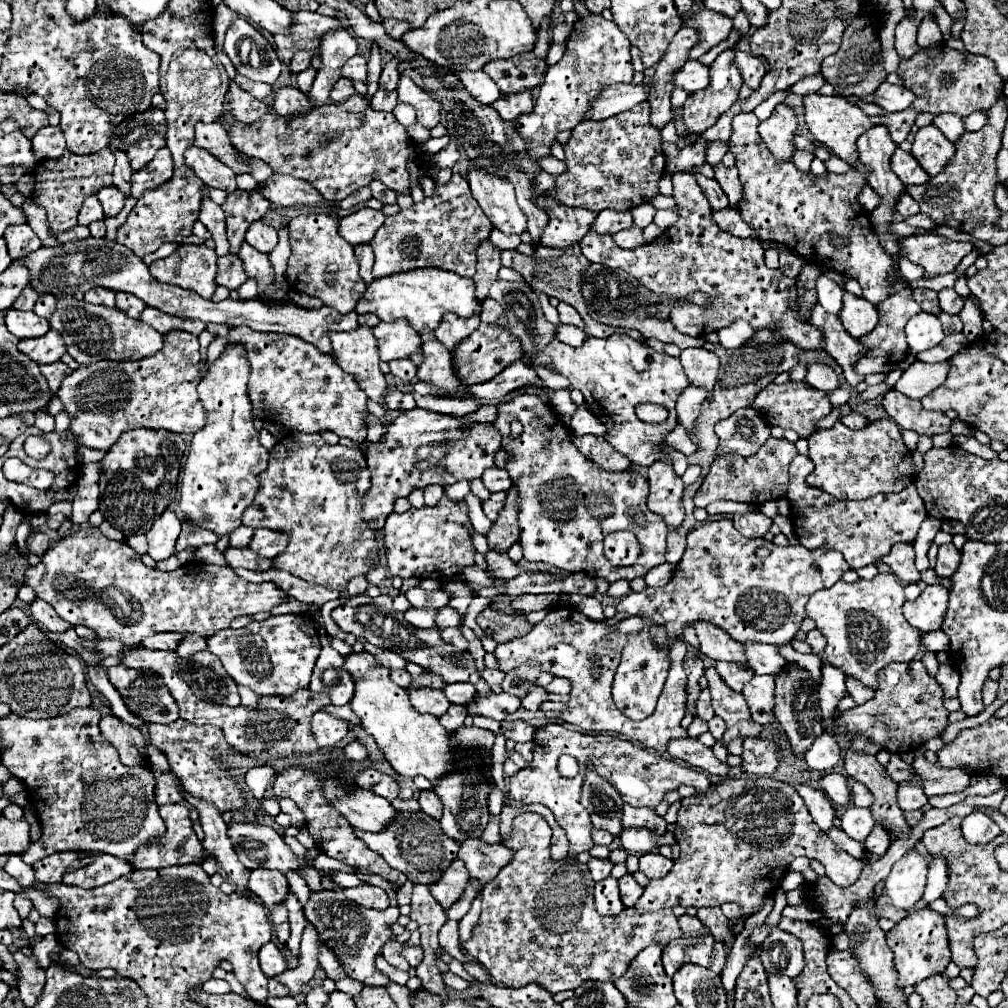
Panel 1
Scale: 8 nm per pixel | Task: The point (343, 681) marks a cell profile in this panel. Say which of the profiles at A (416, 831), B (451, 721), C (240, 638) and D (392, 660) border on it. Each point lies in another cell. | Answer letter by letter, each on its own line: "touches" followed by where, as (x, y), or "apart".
A: apart
B: apart
C: touches (316, 661)
D: apart

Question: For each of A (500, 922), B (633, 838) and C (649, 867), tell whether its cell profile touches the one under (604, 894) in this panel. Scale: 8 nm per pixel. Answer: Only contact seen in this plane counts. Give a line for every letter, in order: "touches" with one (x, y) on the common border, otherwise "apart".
A: touches (597, 910)
B: apart
C: apart

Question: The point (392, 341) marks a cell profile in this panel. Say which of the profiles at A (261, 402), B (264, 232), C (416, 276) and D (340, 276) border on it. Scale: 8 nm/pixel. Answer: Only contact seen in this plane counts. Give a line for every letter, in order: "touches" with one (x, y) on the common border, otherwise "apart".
A: apart
B: apart
C: touches (407, 323)
D: apart

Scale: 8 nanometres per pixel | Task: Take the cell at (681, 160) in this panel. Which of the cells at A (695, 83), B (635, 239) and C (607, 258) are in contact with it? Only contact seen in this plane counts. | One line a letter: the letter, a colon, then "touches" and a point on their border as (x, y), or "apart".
A: apart
B: apart
C: touches (680, 171)

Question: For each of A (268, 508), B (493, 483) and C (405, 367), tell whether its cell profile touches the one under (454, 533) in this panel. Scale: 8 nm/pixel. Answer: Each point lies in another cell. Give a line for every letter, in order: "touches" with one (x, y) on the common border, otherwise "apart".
A: touches (379, 540)
B: apart
C: apart

